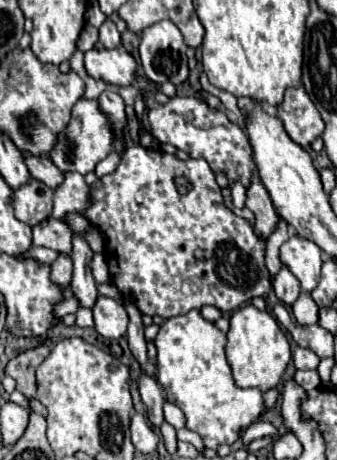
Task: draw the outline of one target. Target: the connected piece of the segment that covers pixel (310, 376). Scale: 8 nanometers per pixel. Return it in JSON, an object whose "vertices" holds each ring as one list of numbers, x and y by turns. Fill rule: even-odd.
{"vertices":[[296,370,294,374,294,382,302,388,302,390,314,390,320,386,320,376,316,370]]}

